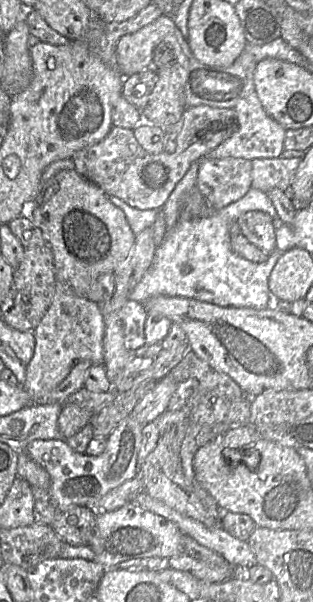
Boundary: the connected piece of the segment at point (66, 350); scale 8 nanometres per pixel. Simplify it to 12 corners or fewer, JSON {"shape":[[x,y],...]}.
{"shape":[[56,281],[21,384],[34,404],[101,364],[101,305]]}

